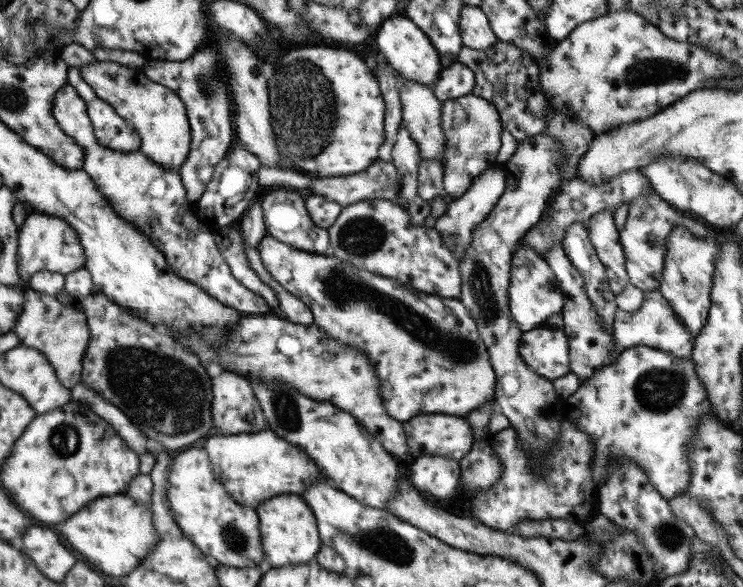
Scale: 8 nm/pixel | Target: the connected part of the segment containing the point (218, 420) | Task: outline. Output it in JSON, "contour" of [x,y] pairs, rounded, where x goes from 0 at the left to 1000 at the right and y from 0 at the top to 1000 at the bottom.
{"contour":[[[299,632],[293,641],[284,642],[284,716],[287,716],[287,729],[292,739],[322,739],[322,736],[349,736],[354,729],[359,729],[359,716],[354,712],[351,693],[343,681],[342,664],[338,661],[335,649],[312,634]]]}

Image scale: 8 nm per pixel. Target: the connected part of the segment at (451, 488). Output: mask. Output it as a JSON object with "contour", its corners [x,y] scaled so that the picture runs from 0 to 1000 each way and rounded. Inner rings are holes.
{"contour":[[[569,773],[550,797],[552,826],[575,848],[604,852],[615,843],[619,794],[615,784]],[[612,842],[612,845],[610,845]]]}

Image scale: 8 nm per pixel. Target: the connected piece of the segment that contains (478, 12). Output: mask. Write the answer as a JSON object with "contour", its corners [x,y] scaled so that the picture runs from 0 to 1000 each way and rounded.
{"contour":[[[623,7],[616,34],[622,78],[637,85],[657,85],[670,65],[657,46],[653,22],[642,10]]]}

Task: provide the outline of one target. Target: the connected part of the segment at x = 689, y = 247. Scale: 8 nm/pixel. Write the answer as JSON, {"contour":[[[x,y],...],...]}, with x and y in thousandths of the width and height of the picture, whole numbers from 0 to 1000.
{"contour":[[[908,387],[895,409],[895,436],[891,453],[891,472],[886,496],[898,513],[903,530],[927,564],[930,572],[938,572],[950,547],[956,525],[956,491],[960,462],[968,428],[958,399],[949,407],[933,404],[919,387]]]}

